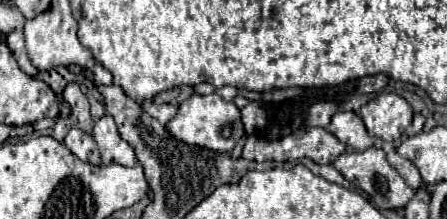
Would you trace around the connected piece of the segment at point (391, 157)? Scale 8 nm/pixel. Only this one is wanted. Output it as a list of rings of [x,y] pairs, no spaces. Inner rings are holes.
[[[389,151],[389,153],[387,153],[387,161],[399,171],[399,175],[405,179],[405,183],[407,183],[413,191],[417,191],[419,187],[423,187],[423,179],[421,179],[421,175],[419,175],[419,169],[417,169],[409,159],[401,157],[397,151]]]

